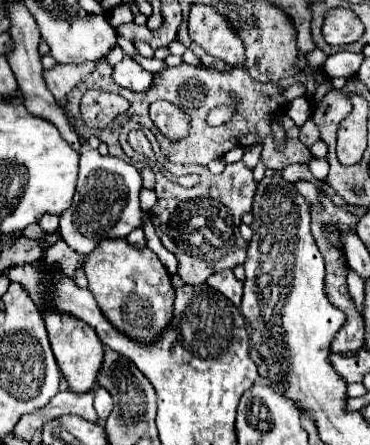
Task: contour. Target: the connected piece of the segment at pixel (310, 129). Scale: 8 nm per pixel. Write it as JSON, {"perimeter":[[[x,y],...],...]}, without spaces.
{"perimeter":[[[312,118],[306,120],[304,126],[300,126],[300,136],[298,136],[298,140],[300,140],[302,144],[306,144],[306,146],[312,146],[314,142],[320,140],[320,132],[318,132],[318,128],[316,128],[316,124],[314,124]]]}

